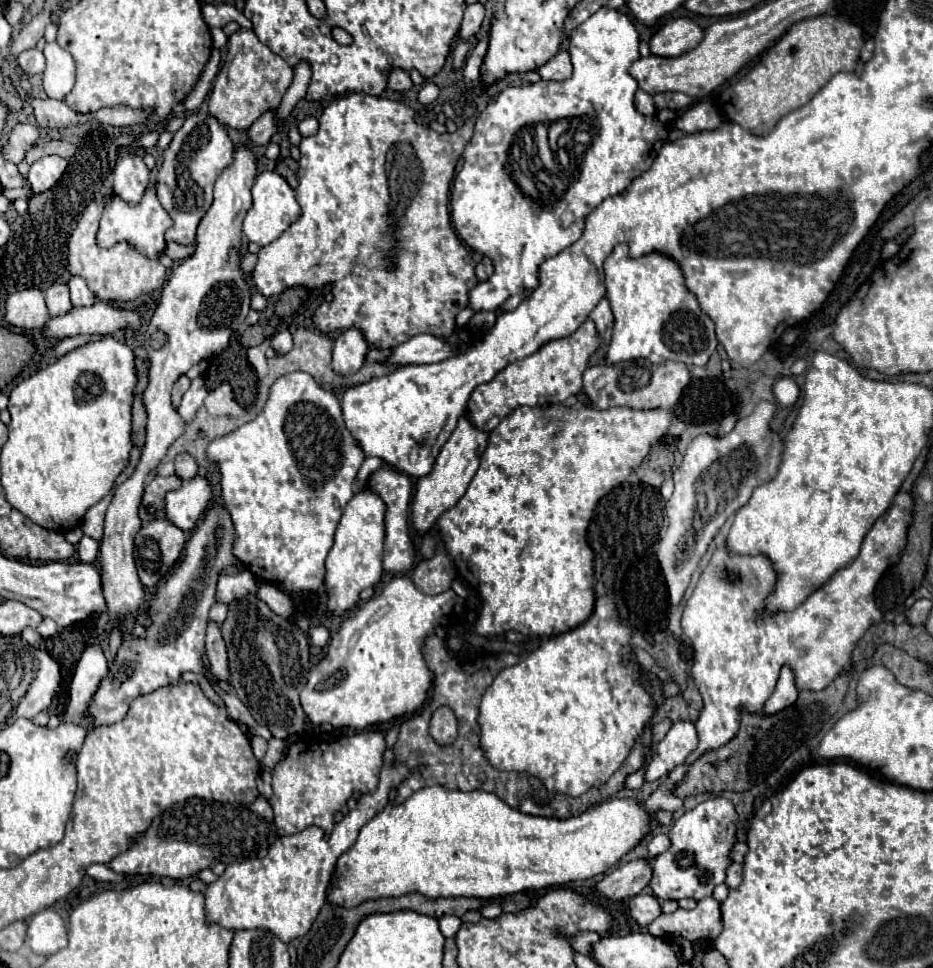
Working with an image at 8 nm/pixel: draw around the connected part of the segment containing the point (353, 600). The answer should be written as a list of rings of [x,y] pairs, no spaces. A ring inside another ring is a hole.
[[[360,489],[354,493],[336,531],[334,547],[326,559],[326,585],[328,585],[328,611],[342,615],[358,603],[362,589],[368,589],[380,581],[382,575],[382,547],[384,547],[384,513],[386,503],[372,489]]]

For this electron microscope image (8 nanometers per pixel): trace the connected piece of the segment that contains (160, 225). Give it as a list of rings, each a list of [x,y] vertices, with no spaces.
[[[148,187],[142,199],[136,205],[128,205],[122,201],[116,193],[112,193],[112,201],[108,201],[102,221],[100,221],[100,231],[98,231],[98,245],[100,247],[112,247],[116,243],[130,243],[138,253],[150,257],[150,259],[160,259],[160,255],[166,249],[166,239],[164,233],[172,227],[172,219],[166,213],[166,209],[160,205],[156,197],[156,189]]]

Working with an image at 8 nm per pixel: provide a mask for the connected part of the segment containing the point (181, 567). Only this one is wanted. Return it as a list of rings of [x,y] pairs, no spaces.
[[[220,503],[210,505],[204,519],[198,523],[190,541],[186,543],[182,561],[172,571],[168,581],[160,585],[148,601],[148,615],[152,623],[146,629],[146,637],[124,635],[116,659],[108,667],[108,675],[100,681],[98,691],[92,695],[92,701],[88,705],[86,717],[92,719],[88,729],[122,721],[128,713],[132,699],[176,683],[178,677],[186,671],[208,675],[210,665],[204,647],[208,611],[216,601],[214,593],[220,573],[226,567],[240,563],[240,559],[234,555],[234,543],[236,531],[228,509]]]

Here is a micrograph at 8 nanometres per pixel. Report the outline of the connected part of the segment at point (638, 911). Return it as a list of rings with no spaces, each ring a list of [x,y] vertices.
[[[636,895],[628,903],[628,911],[640,927],[648,927],[662,913],[662,907],[654,895]]]

